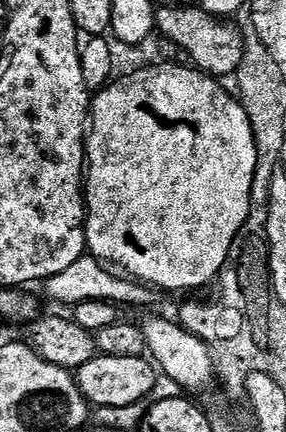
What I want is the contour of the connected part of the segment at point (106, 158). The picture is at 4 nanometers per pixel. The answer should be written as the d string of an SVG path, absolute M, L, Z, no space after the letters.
M193 65L145 66L131 74L115 77L93 95L88 115L88 133L84 143L84 197L86 200L86 249L103 264L109 264L129 277L147 283L159 291L198 290L214 282L232 248L237 234L249 216L250 193L257 171L257 140L254 138L248 112L233 93L221 86L217 77L202 73Z

